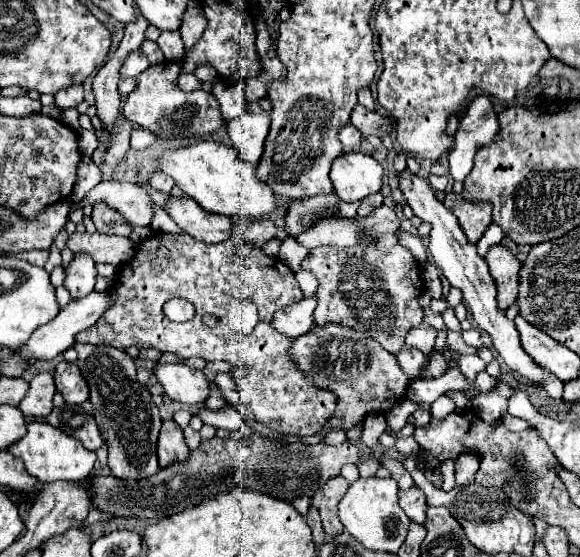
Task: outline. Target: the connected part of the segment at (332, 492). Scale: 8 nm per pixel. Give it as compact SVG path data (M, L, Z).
M334 476L332 480L328 480L324 484L324 488L320 488L312 496L312 506L318 508L320 518L322 518L322 526L324 526L328 536L336 536L344 528L338 520L338 508L336 506L342 500L346 488L348 488L348 482L344 480L344 476Z

